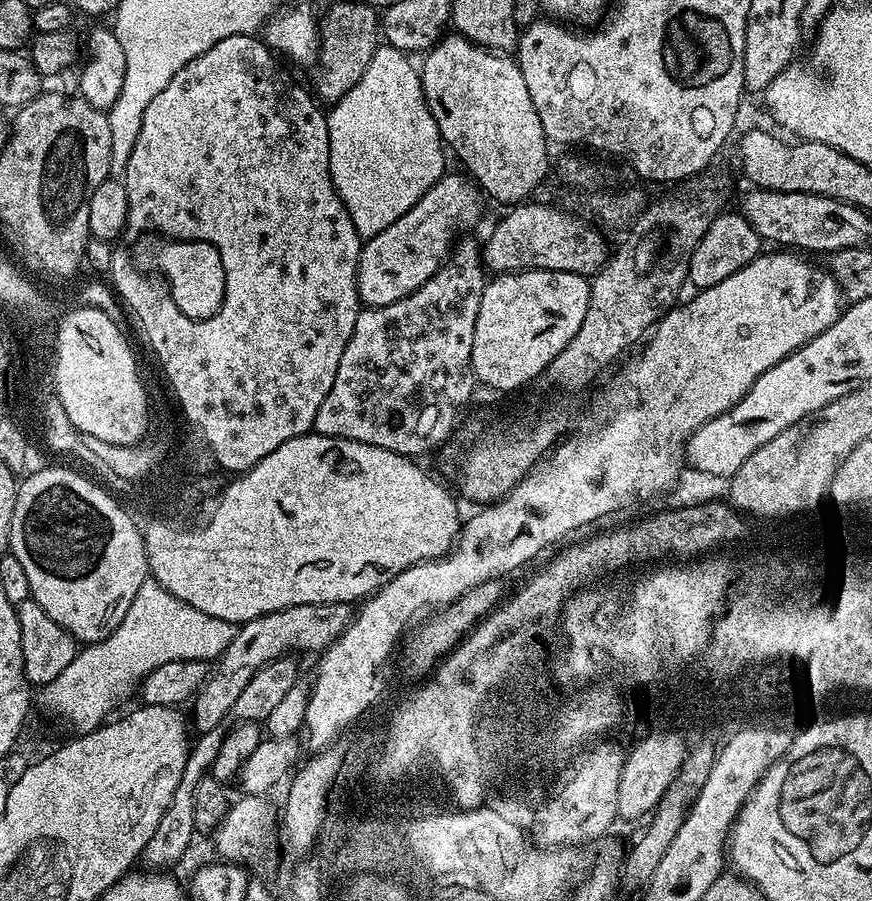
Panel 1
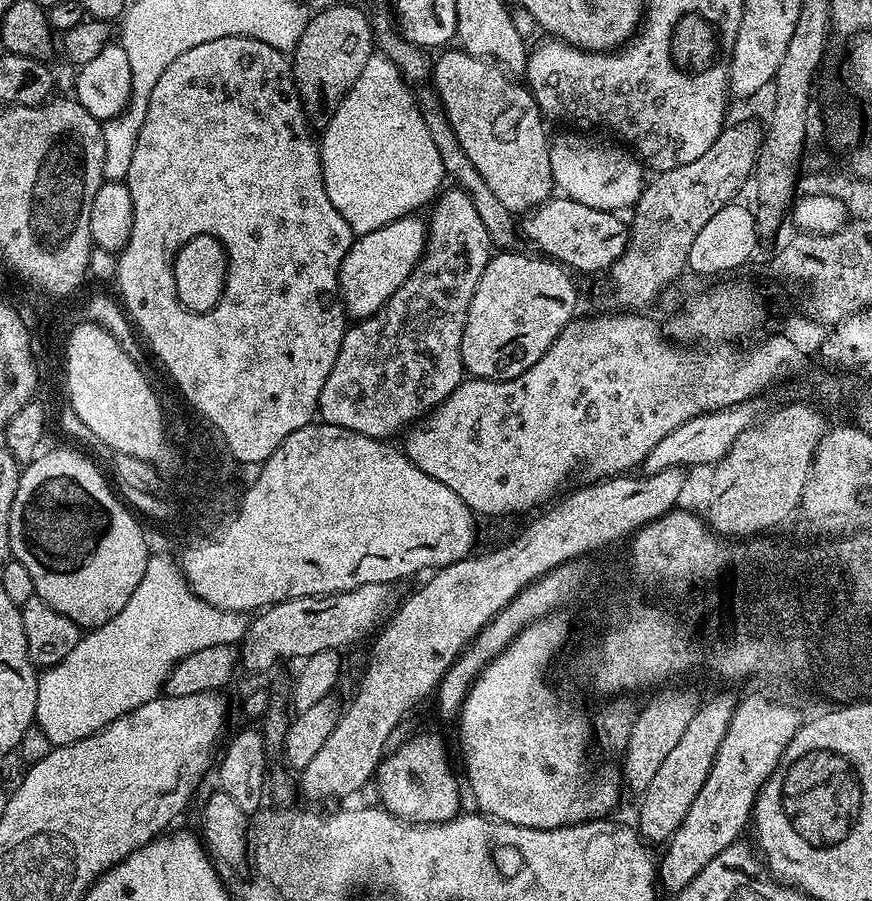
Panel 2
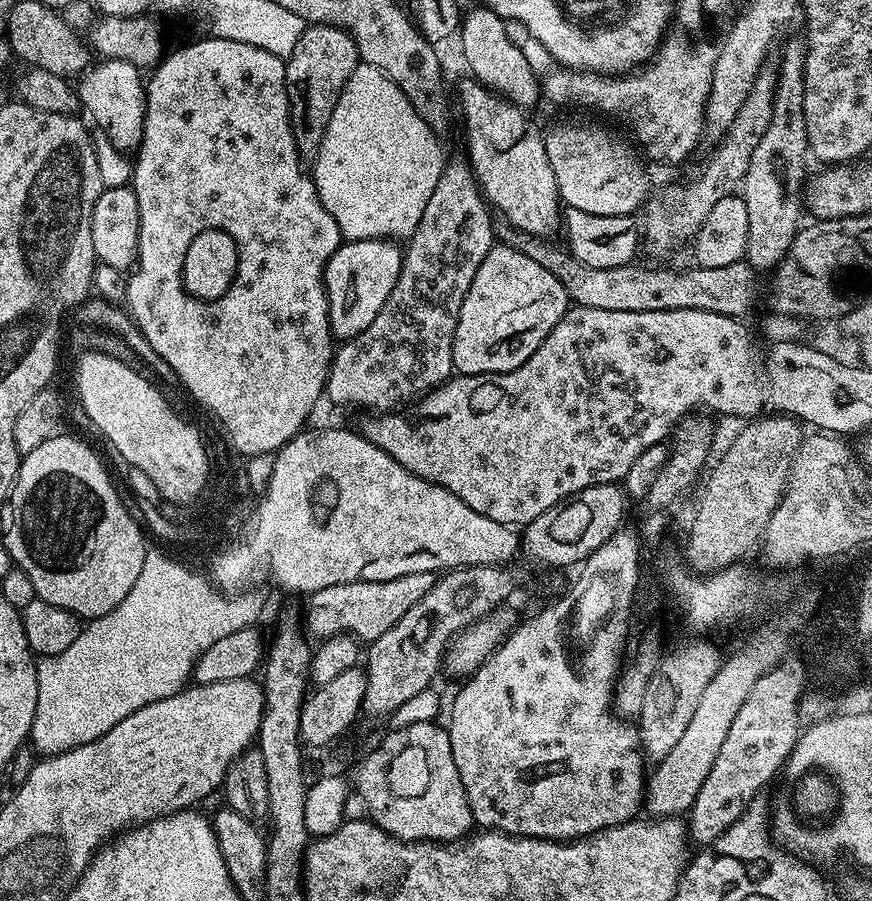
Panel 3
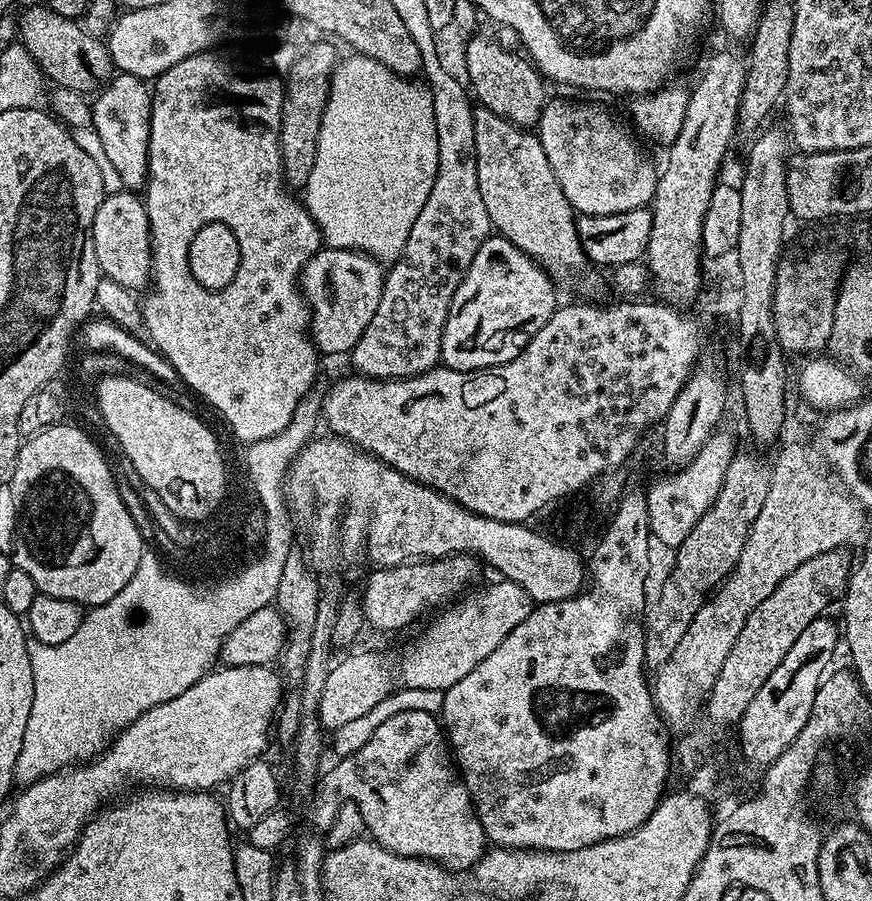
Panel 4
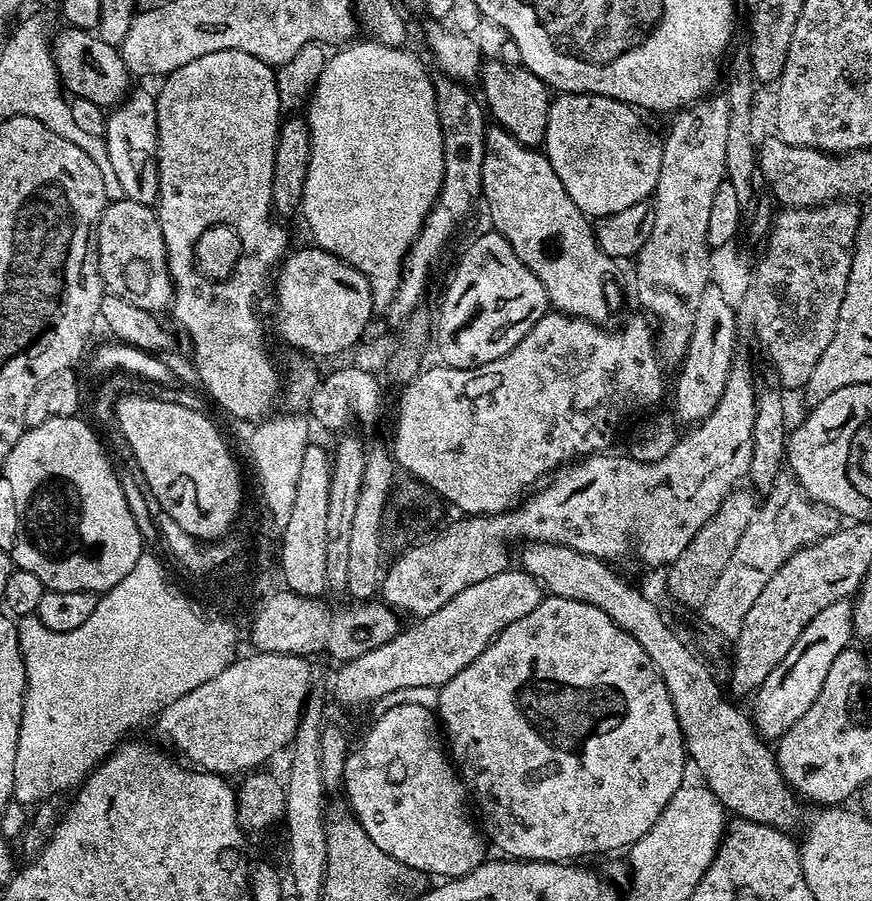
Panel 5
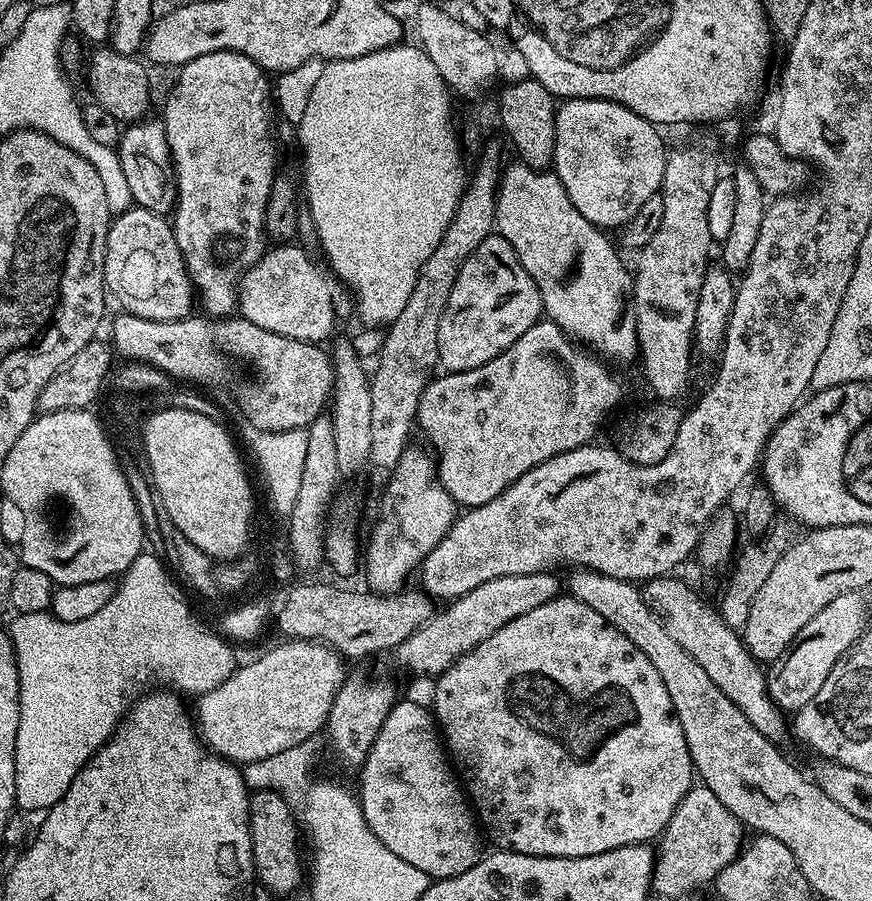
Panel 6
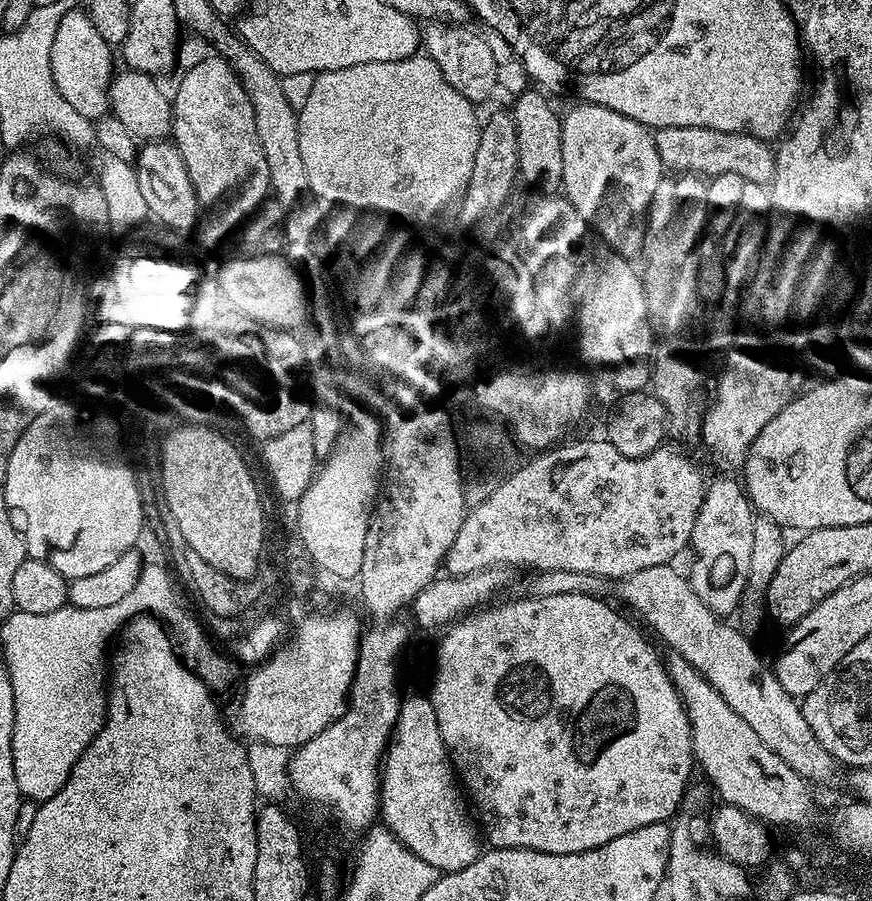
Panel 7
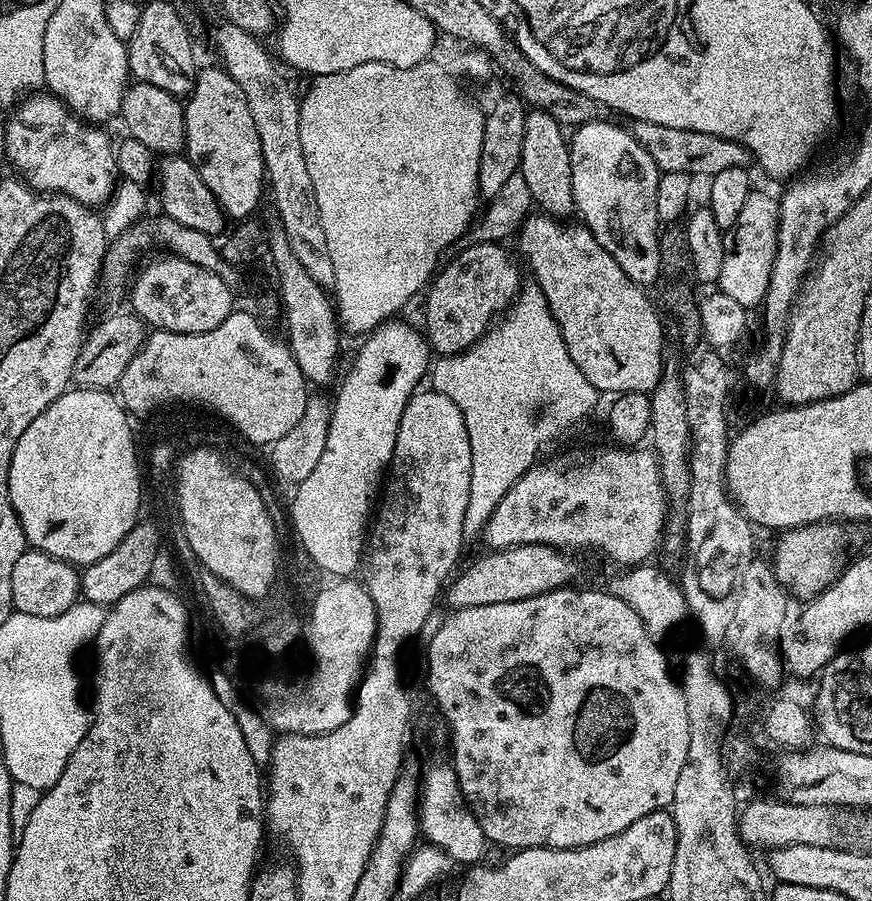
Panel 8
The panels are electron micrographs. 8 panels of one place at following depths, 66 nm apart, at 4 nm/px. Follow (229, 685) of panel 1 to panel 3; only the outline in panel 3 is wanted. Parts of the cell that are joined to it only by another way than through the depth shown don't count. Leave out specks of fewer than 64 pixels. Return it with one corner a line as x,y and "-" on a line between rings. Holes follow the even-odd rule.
423,572
422,574
406,574
402,578
394,578
386,582
350,582
349,584
339,584
338,586
326,586
326,590
318,590
307,597
308,618
306,614
306,632
309,637
317,636
317,641
323,642
332,636
350,635
360,642
371,642
382,638
390,626
396,622
412,606
424,597
431,590
434,583
433,573

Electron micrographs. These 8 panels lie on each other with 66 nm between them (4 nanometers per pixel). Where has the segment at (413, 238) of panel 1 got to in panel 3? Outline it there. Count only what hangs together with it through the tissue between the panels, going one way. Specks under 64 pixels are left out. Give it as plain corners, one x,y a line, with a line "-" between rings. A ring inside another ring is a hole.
349,240
341,243
340,249
330,258
324,271
324,289
328,295
328,317
333,337
341,341
362,334
374,318
386,306
390,290
398,282
404,253
401,245
387,240

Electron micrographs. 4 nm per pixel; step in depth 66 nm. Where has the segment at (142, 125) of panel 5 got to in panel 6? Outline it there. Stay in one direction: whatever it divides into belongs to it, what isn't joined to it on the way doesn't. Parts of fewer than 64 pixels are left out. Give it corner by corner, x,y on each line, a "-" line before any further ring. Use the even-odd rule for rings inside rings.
145,118
129,123
120,133
118,151
133,201
141,208
149,208
150,211
167,217
176,207
176,181
163,119
152,119

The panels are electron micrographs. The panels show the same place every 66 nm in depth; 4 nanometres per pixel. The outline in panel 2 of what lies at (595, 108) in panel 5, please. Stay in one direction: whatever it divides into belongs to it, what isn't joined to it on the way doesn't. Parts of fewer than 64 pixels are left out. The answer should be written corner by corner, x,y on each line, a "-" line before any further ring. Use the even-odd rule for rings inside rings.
576,132
553,135
548,145
553,185
574,202
582,202
582,206
615,213
619,213
620,208
631,209
644,191
645,169
631,151
620,148

